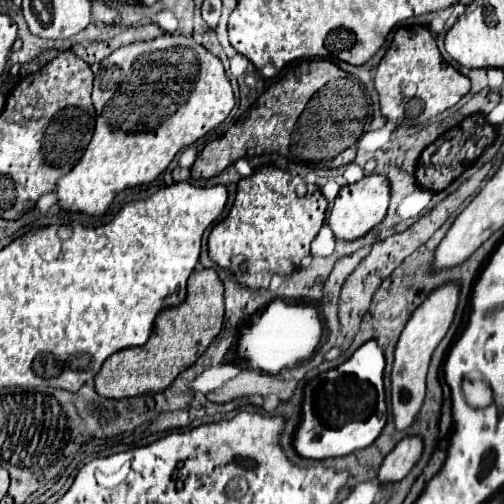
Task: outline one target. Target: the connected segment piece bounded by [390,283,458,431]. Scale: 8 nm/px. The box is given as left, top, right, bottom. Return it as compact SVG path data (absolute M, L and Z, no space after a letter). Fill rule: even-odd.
M446 283L428 295L428 299L412 313L410 321L406 323L404 331L400 333L400 339L394 349L394 365L392 365L392 375L390 375L392 379L392 415L394 415L396 431L408 429L414 423L422 407L424 393L426 393L428 363L430 363L434 349L442 341L442 337L446 335L454 319L456 305L458 305L458 285Z

